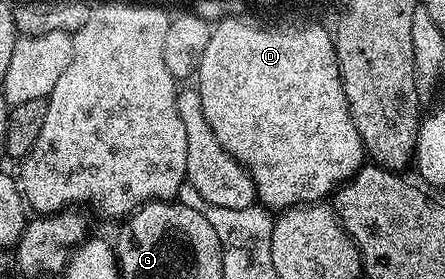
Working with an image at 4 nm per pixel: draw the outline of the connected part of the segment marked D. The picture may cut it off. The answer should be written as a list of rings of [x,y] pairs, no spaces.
[[[225,17],[210,29],[195,75],[203,116],[215,132],[215,140],[249,171],[261,206],[280,212],[290,206],[320,203],[353,177],[367,158],[343,92],[333,35],[317,22],[294,30],[264,30],[243,19]]]

